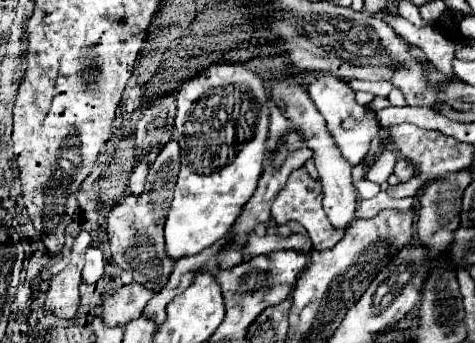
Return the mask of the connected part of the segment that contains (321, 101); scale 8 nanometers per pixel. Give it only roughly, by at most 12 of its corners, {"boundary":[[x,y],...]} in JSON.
{"boundary":[[316,77],[312,101],[343,157],[362,162],[380,129],[338,77]]}

